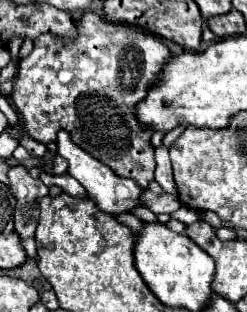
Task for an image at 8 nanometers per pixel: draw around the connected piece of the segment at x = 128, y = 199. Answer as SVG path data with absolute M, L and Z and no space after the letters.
M64 129L58 133L56 137L56 147L58 147L58 153L68 161L68 173L86 189L88 197L106 213L124 213L124 211L130 211L132 207L138 205L138 197L140 197L140 187L132 181L132 179L120 179L118 175L114 175L112 169L108 169L104 163L96 161L90 153L86 153L84 149L80 149L70 133Z

